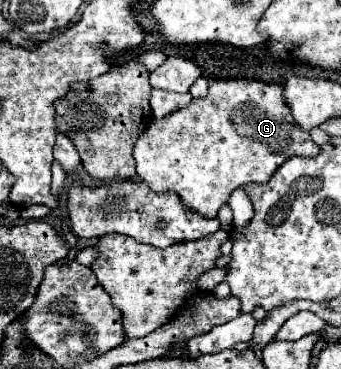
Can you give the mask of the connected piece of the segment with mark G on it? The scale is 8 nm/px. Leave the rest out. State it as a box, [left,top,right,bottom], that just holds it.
[135,79,319,217]

